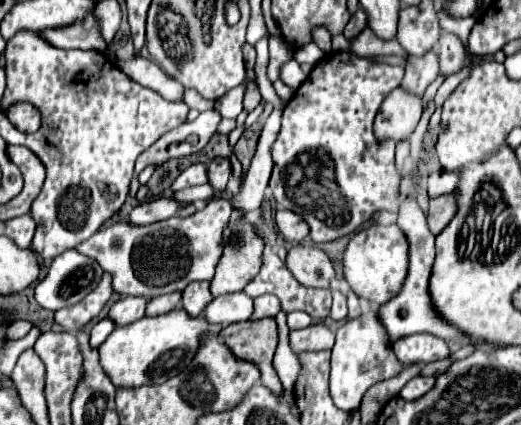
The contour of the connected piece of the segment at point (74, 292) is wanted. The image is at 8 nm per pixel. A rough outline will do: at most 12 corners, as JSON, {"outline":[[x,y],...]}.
{"outline":[[66,250],[34,288],[36,302],[60,310],[100,282],[100,264]]}

